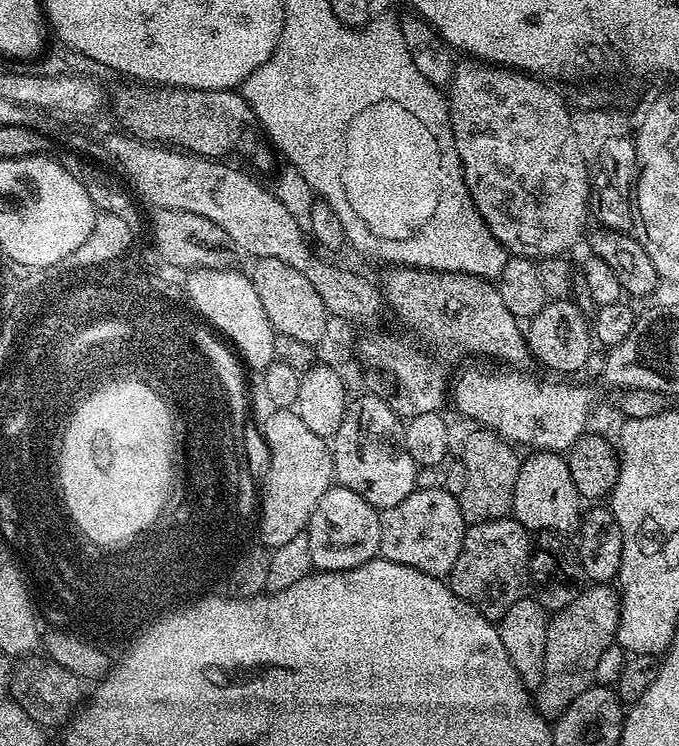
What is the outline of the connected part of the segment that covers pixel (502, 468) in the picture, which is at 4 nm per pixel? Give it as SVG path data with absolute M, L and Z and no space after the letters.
M483 426L473 428L473 432L464 440L462 459L466 466L466 486L463 487L463 491L458 497L462 518L465 525L468 526L491 520L502 520L511 513L514 502L514 482L518 482L518 470L522 459L521 453L516 453L517 449L492 428Z

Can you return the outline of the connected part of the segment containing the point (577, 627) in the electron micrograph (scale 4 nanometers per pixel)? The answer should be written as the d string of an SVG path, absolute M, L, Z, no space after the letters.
M592 584L576 593L576 597L561 612L549 619L546 634L546 662L544 663L544 680L534 689L534 703L538 714L549 722L555 722L559 716L566 714L570 702L578 698L587 688L594 684L594 666L598 666L598 657L606 646L614 643L618 622L620 621L620 597L615 587L608 584Z

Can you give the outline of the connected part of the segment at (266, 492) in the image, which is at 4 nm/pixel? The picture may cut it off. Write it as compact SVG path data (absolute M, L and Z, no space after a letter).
M272 408L269 416L262 421L262 431L266 446L269 447L269 468L262 479L262 491L258 496L258 529L260 536L268 543L269 549L282 546L282 542L290 542L290 538L298 538L307 529L310 518L314 514L314 506L334 484L332 467L332 449L325 437L314 434L314 430L306 427L306 422L291 408Z

